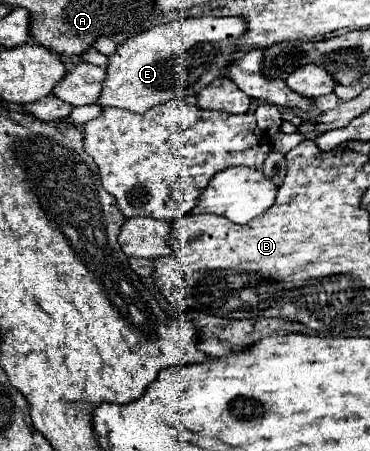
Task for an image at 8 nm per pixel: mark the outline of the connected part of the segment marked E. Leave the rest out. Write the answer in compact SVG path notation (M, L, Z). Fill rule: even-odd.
M242 17L176 19L138 33L108 57L98 105L102 109L118 107L132 113L146 113L150 107L168 99L198 95L212 79L224 75L228 63L244 55L236 49L240 35L244 35Z

